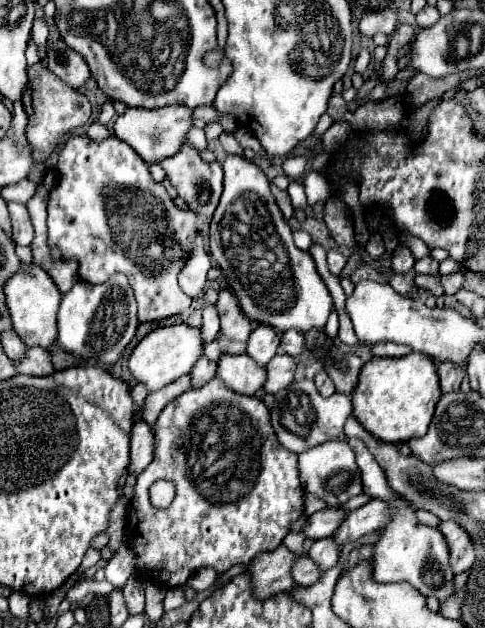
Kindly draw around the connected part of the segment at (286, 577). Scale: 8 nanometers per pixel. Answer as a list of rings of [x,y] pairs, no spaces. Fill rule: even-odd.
[[[278,546],[266,554],[258,554],[254,562],[248,566],[248,574],[254,586],[256,598],[270,598],[270,594],[288,592],[294,586],[292,580],[292,564],[296,554],[292,554],[286,546]]]

